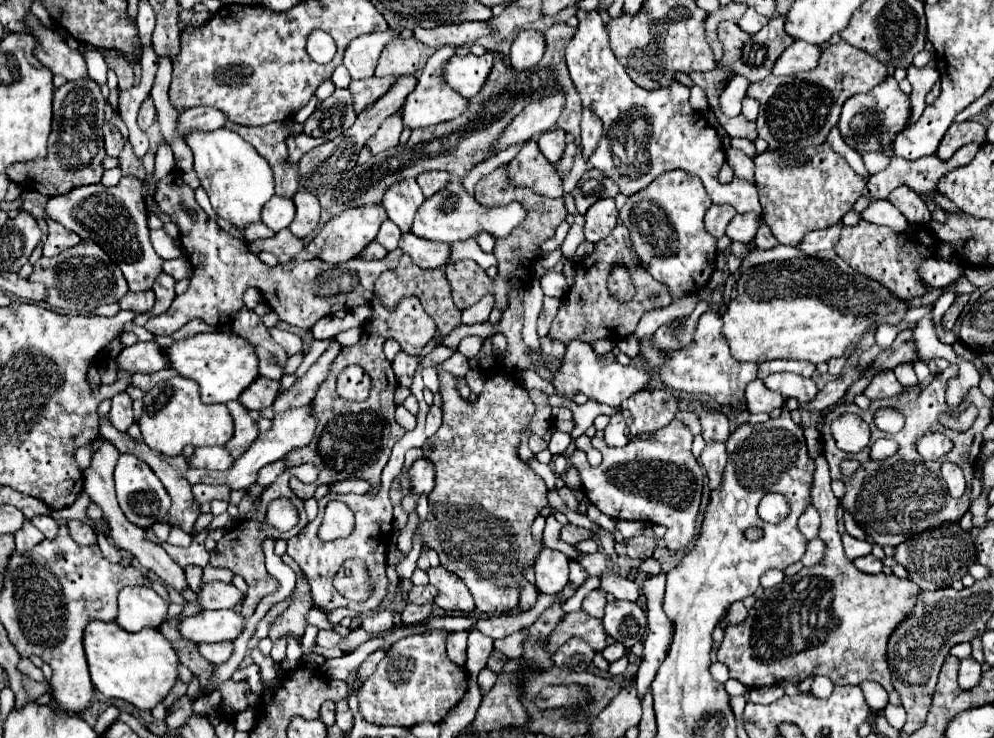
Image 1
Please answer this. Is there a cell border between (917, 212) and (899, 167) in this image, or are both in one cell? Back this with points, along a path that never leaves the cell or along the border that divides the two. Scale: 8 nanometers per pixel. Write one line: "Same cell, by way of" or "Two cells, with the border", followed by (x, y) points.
Two cells, with the border (886, 200), (887, 195), (890, 195), (892, 190), (903, 185), (909, 186), (924, 199)

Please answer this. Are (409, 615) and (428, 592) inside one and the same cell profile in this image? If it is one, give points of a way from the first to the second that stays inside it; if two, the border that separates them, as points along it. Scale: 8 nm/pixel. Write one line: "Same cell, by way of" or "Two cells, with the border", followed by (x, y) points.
Two cells, with the border (407, 601), (409, 603), (419, 605), (433, 605)

